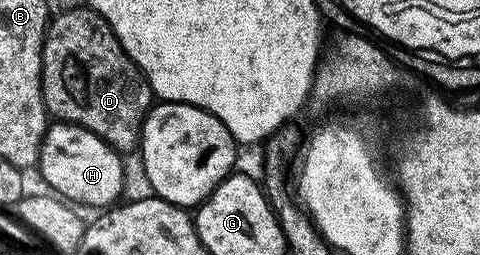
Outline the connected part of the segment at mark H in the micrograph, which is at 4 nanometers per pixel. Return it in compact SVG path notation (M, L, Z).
M56 123L44 132L44 139L40 146L38 172L40 171L43 179L48 181L52 188L60 189L59 196L65 202L77 203L76 201L81 201L84 205L111 207L121 200L124 192L124 164L121 154L107 145L101 137L90 132L89 129L84 129L80 125Z

